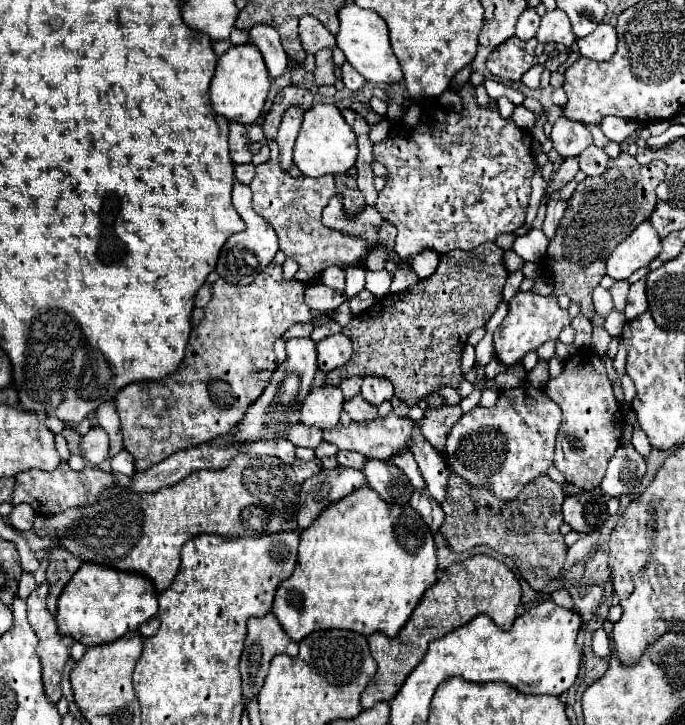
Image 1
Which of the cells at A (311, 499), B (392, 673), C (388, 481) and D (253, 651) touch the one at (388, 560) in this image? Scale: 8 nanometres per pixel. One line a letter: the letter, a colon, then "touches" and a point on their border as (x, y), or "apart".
A: touches (331, 504)
B: touches (409, 616)
C: touches (378, 494)
D: touches (283, 628)

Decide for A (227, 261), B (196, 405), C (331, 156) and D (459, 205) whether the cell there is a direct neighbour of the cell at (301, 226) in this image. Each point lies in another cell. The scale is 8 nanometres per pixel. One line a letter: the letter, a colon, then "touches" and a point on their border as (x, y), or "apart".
A: touches (263, 217)
B: touches (300, 282)
C: touches (317, 176)
D: touches (397, 231)

